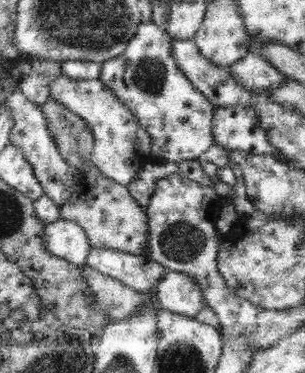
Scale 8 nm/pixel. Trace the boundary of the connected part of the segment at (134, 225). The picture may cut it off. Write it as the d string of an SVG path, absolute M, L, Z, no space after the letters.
M89 162L81 168L82 178L78 189L63 206L59 219L72 220L88 234L90 245L98 249L120 250L134 255L144 254L149 230L148 215L129 195L127 186L117 184L105 176L94 164Z

